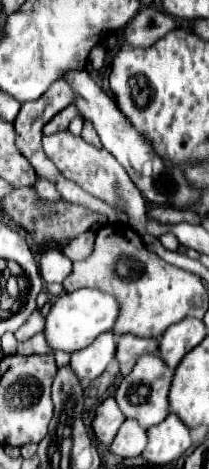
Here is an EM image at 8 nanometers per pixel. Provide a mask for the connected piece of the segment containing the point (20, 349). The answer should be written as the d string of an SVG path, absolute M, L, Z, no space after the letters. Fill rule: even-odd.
M37 333L35 337L31 337L25 343L17 345L17 353L19 355L33 355L33 353L51 353L51 347L45 343L45 337L41 337L41 333Z

